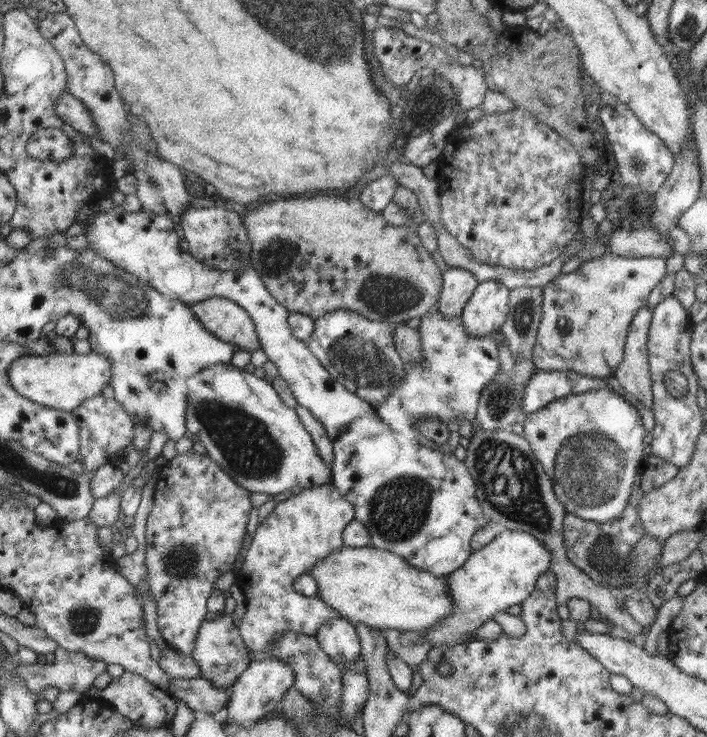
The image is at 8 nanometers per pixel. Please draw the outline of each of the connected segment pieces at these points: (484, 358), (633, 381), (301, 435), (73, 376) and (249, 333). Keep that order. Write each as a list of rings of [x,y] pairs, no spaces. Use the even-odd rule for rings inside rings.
[[[435,308],[420,319],[416,332],[420,336],[422,359],[405,366],[404,379],[398,389],[377,404],[375,409],[392,430],[409,434],[423,446],[452,454],[459,444],[465,443],[466,428],[476,419],[482,390],[490,386],[500,371],[499,348],[504,344],[508,346],[508,341],[500,330],[488,337],[472,338],[466,333],[461,316],[448,319]],[[425,416],[437,416],[448,427],[449,437],[442,446],[428,440],[418,430],[417,420]]]
[[[643,306],[632,319],[626,337],[624,360],[615,370],[614,377],[620,386],[632,394],[644,408],[652,408],[652,378],[649,371],[647,340],[650,330],[653,309]]]
[[[217,364],[203,368],[187,380],[188,400],[185,421],[188,432],[196,434],[206,449],[206,455],[218,464],[230,478],[251,493],[263,492],[271,497],[301,486],[303,489],[331,483],[332,467],[318,455],[311,434],[299,421],[294,408],[286,406],[270,382],[254,376],[244,368]]]
[[[54,352],[49,356],[24,356],[12,362],[7,370],[10,387],[20,395],[36,404],[49,406],[56,410],[74,410],[86,398],[102,394],[107,385],[111,385],[112,363],[98,353],[67,355]]]
[[[214,296],[188,304],[196,319],[213,336],[252,353],[260,347],[252,319],[243,308],[223,296]]]

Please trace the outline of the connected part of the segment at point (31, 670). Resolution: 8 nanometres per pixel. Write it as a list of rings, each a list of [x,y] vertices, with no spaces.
[[[62,647],[55,650],[55,661],[41,665],[36,662],[26,666],[18,661],[17,672],[26,688],[36,697],[42,690],[54,686],[60,691],[84,693],[99,674],[106,670],[106,662],[93,659],[84,653],[75,653]]]

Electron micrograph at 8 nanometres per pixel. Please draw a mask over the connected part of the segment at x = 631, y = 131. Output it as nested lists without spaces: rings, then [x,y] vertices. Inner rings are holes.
[[[601,90],[598,106],[600,106],[600,120],[614,151],[623,184],[638,186],[642,192],[655,194],[671,173],[675,156],[660,138],[640,123],[631,110],[613,94]]]

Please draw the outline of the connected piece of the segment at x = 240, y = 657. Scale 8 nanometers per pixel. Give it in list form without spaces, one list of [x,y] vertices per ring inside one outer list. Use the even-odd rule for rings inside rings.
[[[225,611],[209,615],[197,631],[197,637],[191,657],[201,668],[201,677],[209,680],[218,688],[229,688],[250,664],[249,648],[240,636],[238,624],[234,625],[233,613],[225,615]]]

